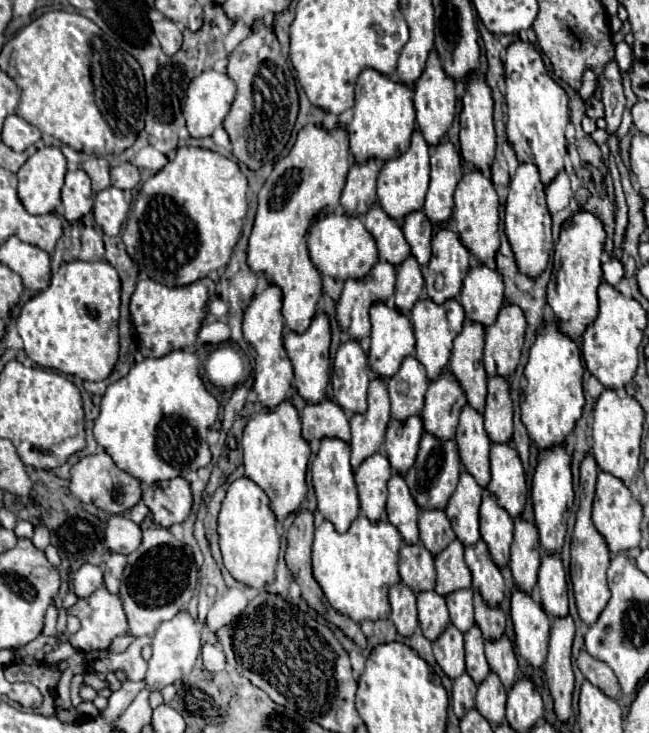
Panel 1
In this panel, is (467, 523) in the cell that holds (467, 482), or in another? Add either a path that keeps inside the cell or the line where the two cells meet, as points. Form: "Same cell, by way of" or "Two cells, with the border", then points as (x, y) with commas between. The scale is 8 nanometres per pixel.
Same cell, by way of (464, 508)

